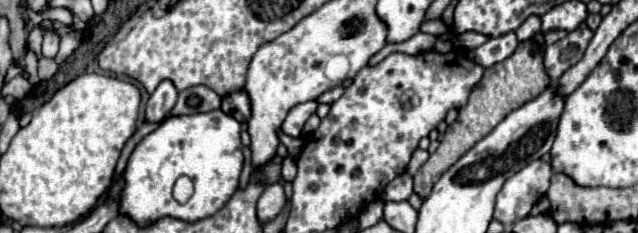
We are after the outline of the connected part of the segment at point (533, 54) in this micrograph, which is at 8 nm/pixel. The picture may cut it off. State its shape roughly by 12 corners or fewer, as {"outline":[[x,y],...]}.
{"outline":[[543,34],[483,78],[419,168],[415,192],[433,184],[511,110],[549,84]]}

